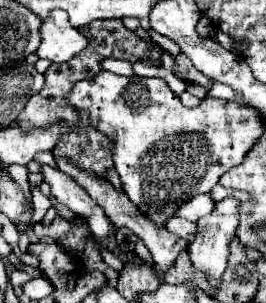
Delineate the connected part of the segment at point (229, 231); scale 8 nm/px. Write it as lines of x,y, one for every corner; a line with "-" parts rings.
224,198
216,202
214,210
198,220
198,234
188,246
196,270
208,274
210,282
220,282
228,262
228,244
238,226
238,200

